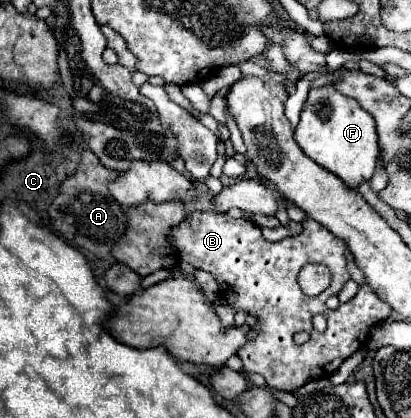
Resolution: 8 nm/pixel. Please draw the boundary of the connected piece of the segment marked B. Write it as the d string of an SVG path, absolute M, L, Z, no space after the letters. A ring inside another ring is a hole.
M194 209L180 225L170 229L168 237L172 247L178 251L180 261L208 271L216 279L220 291L224 289L226 303L236 313L244 311L258 321L256 339L246 343L238 357L242 359L246 373L260 373L272 389L292 391L312 379L328 377L344 359L367 344L368 333L374 325L384 323L392 315L390 305L382 303L370 287L358 289L348 303L340 305L336 311L328 311L326 299L338 295L340 287L350 279L344 257L346 243L310 217L304 217L300 235L270 243L252 221L232 219L226 213ZM308 263L326 265L332 273L330 287L316 297L304 295L296 281L300 269ZM318 313L328 321L324 333L318 333L312 327L312 317ZM298 331L310 333L310 339L302 345L296 345L292 339Z

